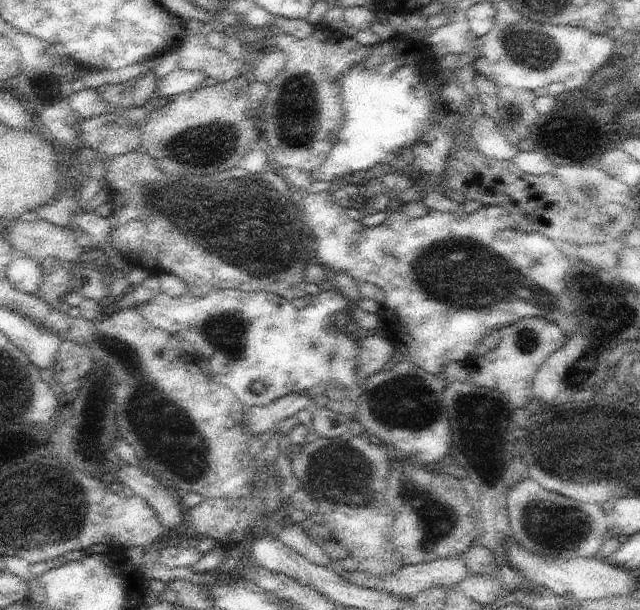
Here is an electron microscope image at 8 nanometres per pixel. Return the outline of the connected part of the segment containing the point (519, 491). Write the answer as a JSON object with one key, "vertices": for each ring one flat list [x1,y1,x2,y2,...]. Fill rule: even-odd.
{"vertices":[[529,476,508,488,507,506,515,542,541,556,561,557,565,560,595,556,599,554,604,542,614,535,613,531,607,529,606,512,599,504,581,502,549,492]]}

